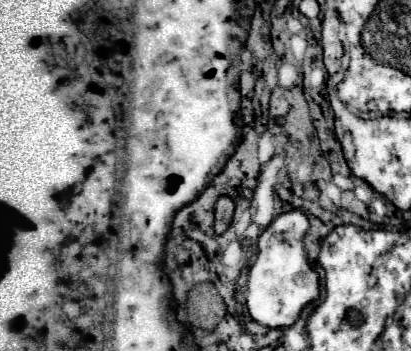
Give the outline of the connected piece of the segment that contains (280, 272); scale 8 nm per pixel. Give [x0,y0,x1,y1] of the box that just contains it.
[247,209,319,328]

